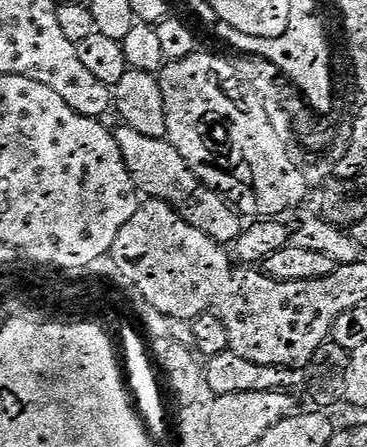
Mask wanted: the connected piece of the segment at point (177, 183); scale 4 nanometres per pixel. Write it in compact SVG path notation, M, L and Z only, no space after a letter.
M126 126L116 127L113 132L117 146L123 155L127 173L135 181L136 189L146 194L150 199L165 202L174 208L177 215L185 218L189 226L201 230L209 238L213 238L224 246L234 245L236 238L243 233L245 227L244 217L238 208L222 196L207 188L193 174L191 167L177 154L171 141L166 138L149 138L149 134L137 134L137 130Z

